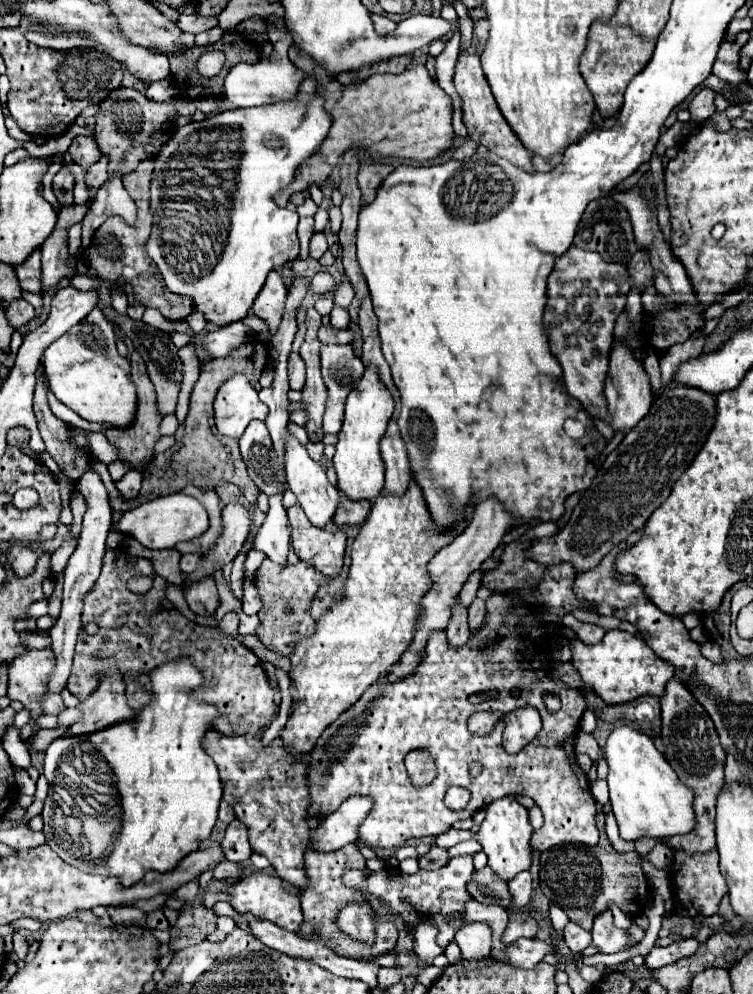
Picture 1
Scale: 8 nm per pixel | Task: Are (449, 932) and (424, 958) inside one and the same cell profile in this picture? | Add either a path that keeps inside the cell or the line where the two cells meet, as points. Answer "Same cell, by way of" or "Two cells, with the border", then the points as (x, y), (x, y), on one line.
Two cells, with the border (433, 922), (435, 922), (439, 928), (439, 934), (437, 935), (437, 943), (444, 950)

